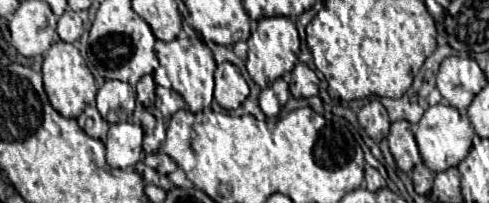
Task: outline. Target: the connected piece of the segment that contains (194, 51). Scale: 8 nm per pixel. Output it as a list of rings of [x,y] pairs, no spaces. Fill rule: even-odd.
[[[182,19],[182,31],[176,35],[176,39],[174,41],[170,41],[170,43],[166,43],[166,41],[160,41],[160,39],[156,39],[155,43],[155,52],[158,57],[159,61],[159,68],[154,72],[154,81],[157,85],[163,86],[165,88],[174,89],[174,91],[178,91],[182,97],[184,97],[184,101],[186,101],[186,105],[188,105],[188,109],[192,111],[192,113],[198,113],[198,111],[202,110],[205,107],[211,105],[212,101],[214,100],[214,72],[216,70],[216,63],[214,63],[214,57],[212,57],[212,51],[210,51],[210,47],[204,43],[204,41],[200,38],[200,36],[196,33],[196,31],[191,27],[183,27],[183,19]]]

